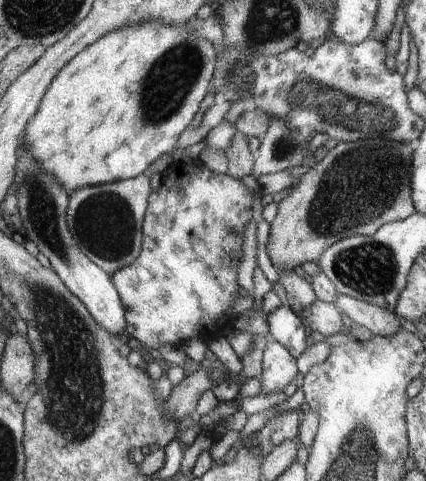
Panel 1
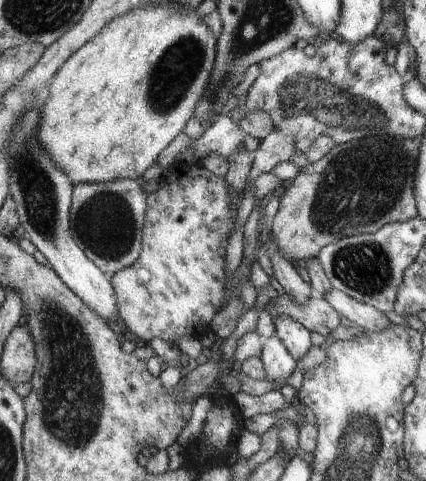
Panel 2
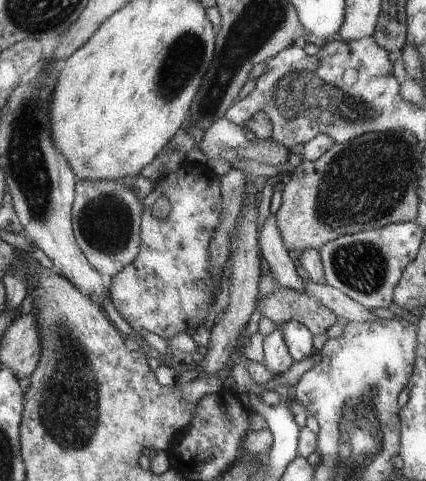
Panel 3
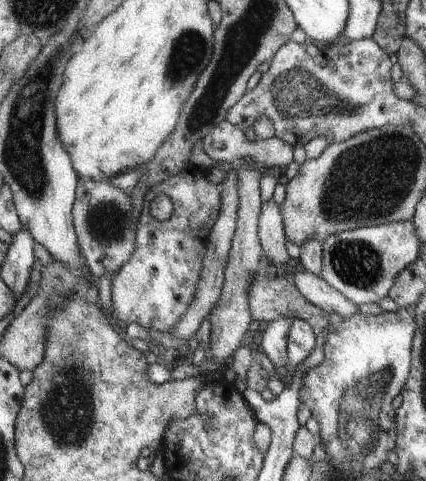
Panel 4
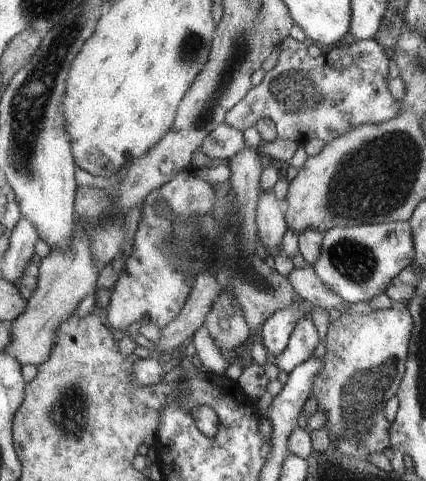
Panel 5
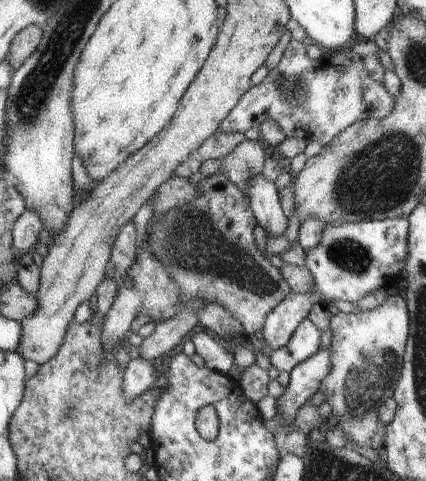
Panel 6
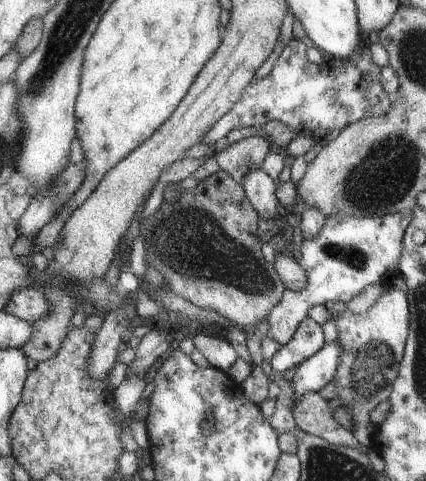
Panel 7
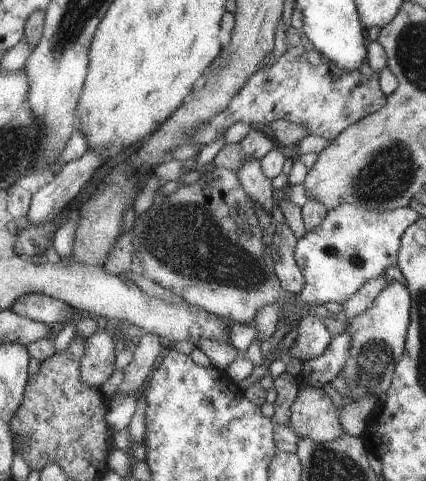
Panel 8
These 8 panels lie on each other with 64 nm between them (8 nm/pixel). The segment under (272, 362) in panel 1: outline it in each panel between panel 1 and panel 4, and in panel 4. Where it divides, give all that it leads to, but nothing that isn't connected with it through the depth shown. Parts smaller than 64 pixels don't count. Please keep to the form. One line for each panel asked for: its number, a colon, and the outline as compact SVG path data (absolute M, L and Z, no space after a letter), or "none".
2: M275 334L271 338L265 338L261 360L263 360L265 372L267 372L265 380L281 380L281 378L289 376L293 372L293 368L297 366L297 360L285 348L285 342Z
3: M281 324L275 326L267 336L263 336L263 352L265 352L263 364L277 376L281 376L295 362L285 344L285 332Z
4: M275 318L267 322L265 330L261 332L263 354L267 354L275 366L285 366L289 328L291 328L291 318Z

